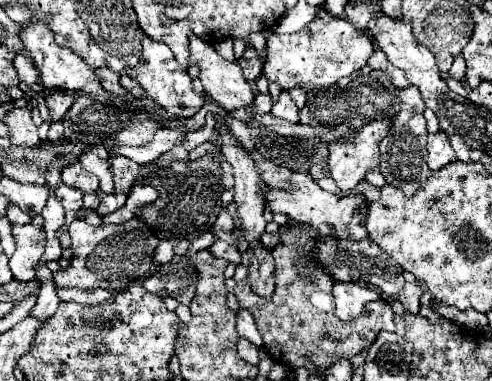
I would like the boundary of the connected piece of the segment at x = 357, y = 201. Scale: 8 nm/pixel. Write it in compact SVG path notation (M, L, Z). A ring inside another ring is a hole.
M294 174L290 180L296 186L294 194L268 186L268 190L264 194L264 200L266 200L266 204L272 212L282 212L282 214L290 216L294 222L306 224L306 226L318 230L322 236L336 234L338 238L348 238L348 240L354 240L354 242L370 238L368 230L366 230L368 200L366 200L364 194L350 194L350 196L340 198L336 194L330 194L330 192L318 188L312 182L312 178L308 178L306 174Z

